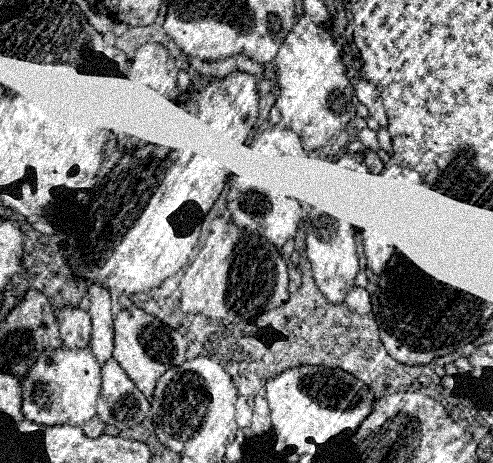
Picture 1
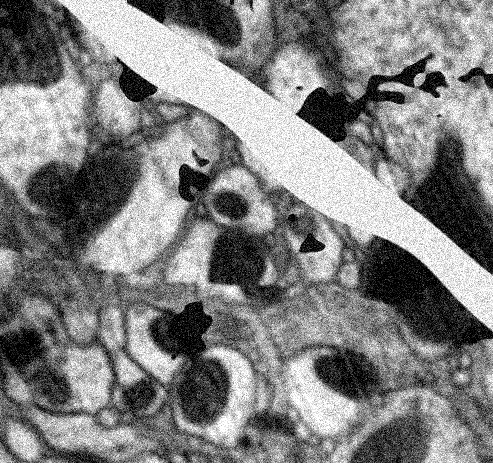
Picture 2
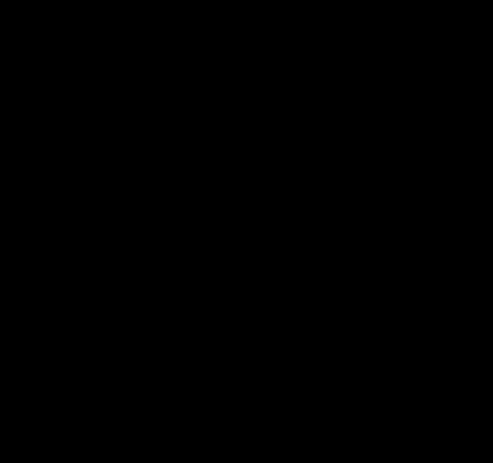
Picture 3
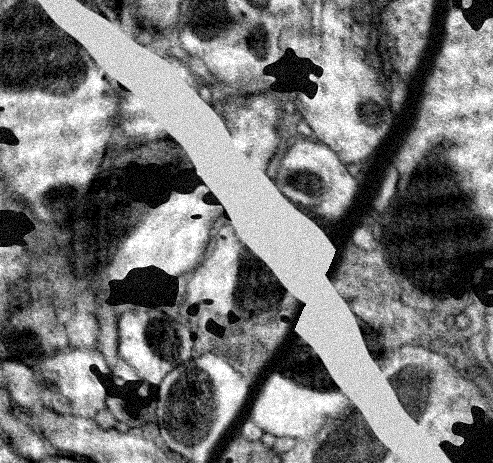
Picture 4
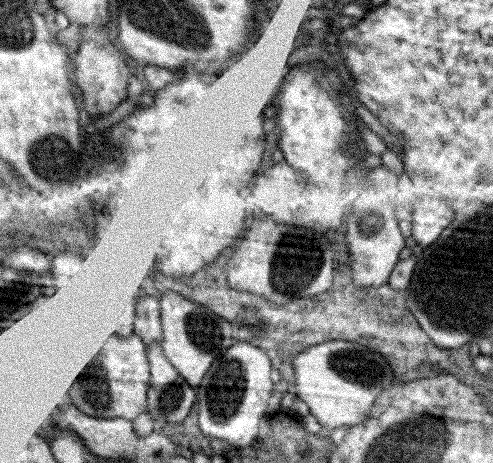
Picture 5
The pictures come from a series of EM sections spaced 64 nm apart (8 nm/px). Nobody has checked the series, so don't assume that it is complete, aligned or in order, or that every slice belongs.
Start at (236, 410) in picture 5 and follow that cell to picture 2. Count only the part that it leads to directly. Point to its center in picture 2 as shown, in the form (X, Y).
(213, 394)

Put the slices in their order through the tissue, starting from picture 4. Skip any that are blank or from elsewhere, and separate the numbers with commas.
4, 1, 2, 5

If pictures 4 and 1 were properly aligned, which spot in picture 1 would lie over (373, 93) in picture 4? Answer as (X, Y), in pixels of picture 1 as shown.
(343, 79)

